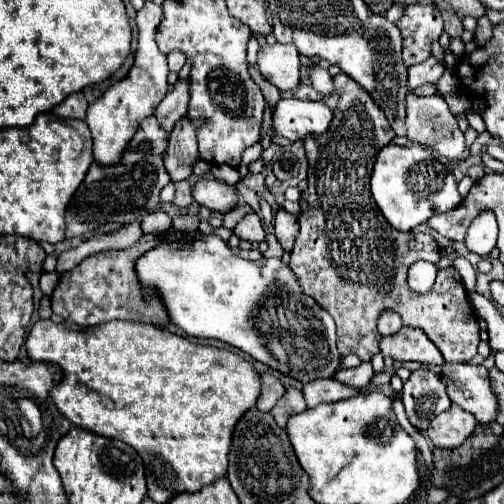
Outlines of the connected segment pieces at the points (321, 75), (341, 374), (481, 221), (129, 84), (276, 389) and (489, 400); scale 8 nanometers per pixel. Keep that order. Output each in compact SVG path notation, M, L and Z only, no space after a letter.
M314 66L314 68L310 68L310 72L312 72L312 86L320 94L328 96L328 94L334 92L334 78L328 74L328 70L322 70L322 68Z
M362 362L358 368L344 368L344 370L338 370L334 378L336 378L338 382L348 384L348 386L354 386L354 388L368 388L372 376L374 376L372 364L370 364L370 362Z
M484 212L476 216L466 232L466 238L464 238L466 248L478 256L488 256L496 246L498 224L496 224L496 218L492 216L494 216L492 212Z
M146 1L144 8L136 16L138 50L136 50L136 60L134 60L130 74L124 80L110 86L102 98L98 98L96 102L92 102L88 106L86 124L90 128L92 140L94 140L92 156L94 156L94 162L98 162L100 166L114 166L120 162L120 158L122 158L128 142L136 134L140 122L154 114L156 106L162 102L162 98L168 92L166 56L158 50L158 44L156 44L156 30L158 30L160 18L162 18L160 6L154 4L153 1Z
M262 374L262 396L258 400L258 410L262 412L270 412L272 406L284 396L284 386L278 378L274 378L272 374Z
M442 364L440 378L446 384L446 392L454 404L474 414L480 424L496 420L498 400L490 388L488 370L476 364Z

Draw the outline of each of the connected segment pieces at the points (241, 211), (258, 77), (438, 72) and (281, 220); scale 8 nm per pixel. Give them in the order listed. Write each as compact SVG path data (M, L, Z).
M247 204L236 207L231 213L224 214L222 226L228 229L234 229L236 224L250 212L253 212L253 210Z
M248 64L250 68L250 76L252 76L252 80L258 84L258 88L262 90L262 94L264 94L264 98L266 98L266 102L268 102L268 106L270 106L270 112L272 110L276 110L276 102L280 102L280 98L282 98L282 92L276 88L276 86L272 86L262 74L260 74L260 70L256 68L256 64Z
M430 56L424 62L408 68L408 90L414 90L428 82L436 84L442 74L444 74L444 66L434 56Z
M280 208L274 218L274 228L276 228L276 238L282 246L282 250L290 252L294 246L294 240L298 236L298 218Z

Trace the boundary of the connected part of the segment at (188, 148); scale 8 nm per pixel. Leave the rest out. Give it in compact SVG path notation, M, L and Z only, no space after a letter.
M182 118L170 132L168 152L164 156L164 166L172 180L186 180L192 174L192 164L198 162L196 152L196 130L198 122Z

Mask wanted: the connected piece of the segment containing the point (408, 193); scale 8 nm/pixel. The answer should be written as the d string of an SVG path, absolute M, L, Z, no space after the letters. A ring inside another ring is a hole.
M392 142L376 156L372 172L372 196L386 220L402 232L416 228L434 214L454 210L462 202L450 168L442 164L442 160L432 150L420 144L398 146Z

